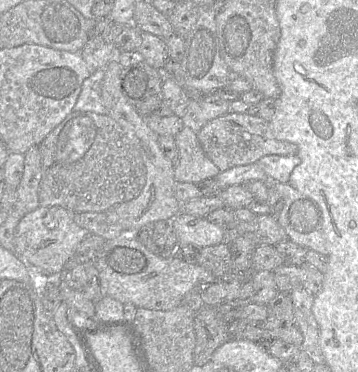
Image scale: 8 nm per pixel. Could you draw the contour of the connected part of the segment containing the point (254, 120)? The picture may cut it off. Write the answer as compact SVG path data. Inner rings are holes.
M228 112L204 125L197 137L205 154L220 171L256 163L266 155L297 155L296 144L277 140L270 129L270 122L258 115Z

